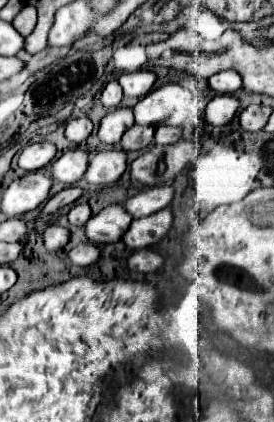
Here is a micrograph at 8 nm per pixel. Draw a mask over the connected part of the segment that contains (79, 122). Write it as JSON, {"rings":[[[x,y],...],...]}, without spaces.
{"rings":[[[87,117],[69,119],[69,121],[65,123],[65,137],[67,137],[71,143],[79,145],[79,143],[83,143],[83,141],[91,135],[91,129],[93,129],[93,123],[91,123]]]}

